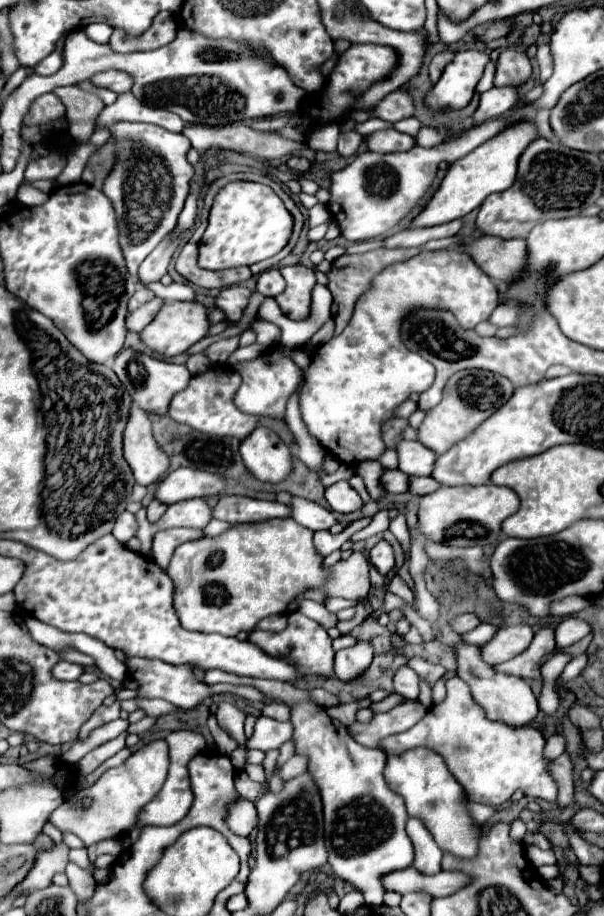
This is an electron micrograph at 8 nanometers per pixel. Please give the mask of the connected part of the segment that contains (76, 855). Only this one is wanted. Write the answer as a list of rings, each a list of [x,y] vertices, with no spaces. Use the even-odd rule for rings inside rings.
[[[71,849],[71,851],[69,851],[69,861],[75,863],[75,865],[79,865],[81,869],[85,869],[85,871],[89,871],[89,873],[93,871],[93,867],[91,867],[93,863],[89,861],[85,849]]]

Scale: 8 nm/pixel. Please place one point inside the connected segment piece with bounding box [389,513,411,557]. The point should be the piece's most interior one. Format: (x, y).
(398, 527)

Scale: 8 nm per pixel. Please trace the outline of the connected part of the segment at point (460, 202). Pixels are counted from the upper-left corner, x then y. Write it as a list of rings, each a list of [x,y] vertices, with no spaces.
[[[523,121],[523,123],[507,127],[503,133],[499,133],[491,141],[483,143],[481,147],[471,151],[469,155],[451,163],[441,185],[437,187],[435,195],[429,199],[429,203],[423,207],[423,211],[411,221],[409,229],[435,227],[435,225],[443,225],[453,219],[465,217],[473,209],[481,207],[485,197],[491,195],[493,191],[499,193],[499,191],[505,191],[507,187],[511,187],[515,173],[517,173],[517,159],[523,153],[523,149],[531,143],[531,139],[535,139],[535,137],[537,137],[535,125]]]

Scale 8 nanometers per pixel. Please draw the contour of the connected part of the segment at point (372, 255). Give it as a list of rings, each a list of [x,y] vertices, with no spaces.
[[[421,247],[415,249],[375,249],[369,253],[361,253],[361,255],[341,255],[339,259],[333,261],[333,269],[327,273],[329,275],[329,289],[333,293],[333,321],[335,321],[335,335],[339,335],[345,325],[349,323],[351,315],[353,315],[353,305],[355,301],[369,289],[369,281],[371,277],[375,277],[383,267],[397,263],[397,261],[407,261],[415,255],[421,253]]]

